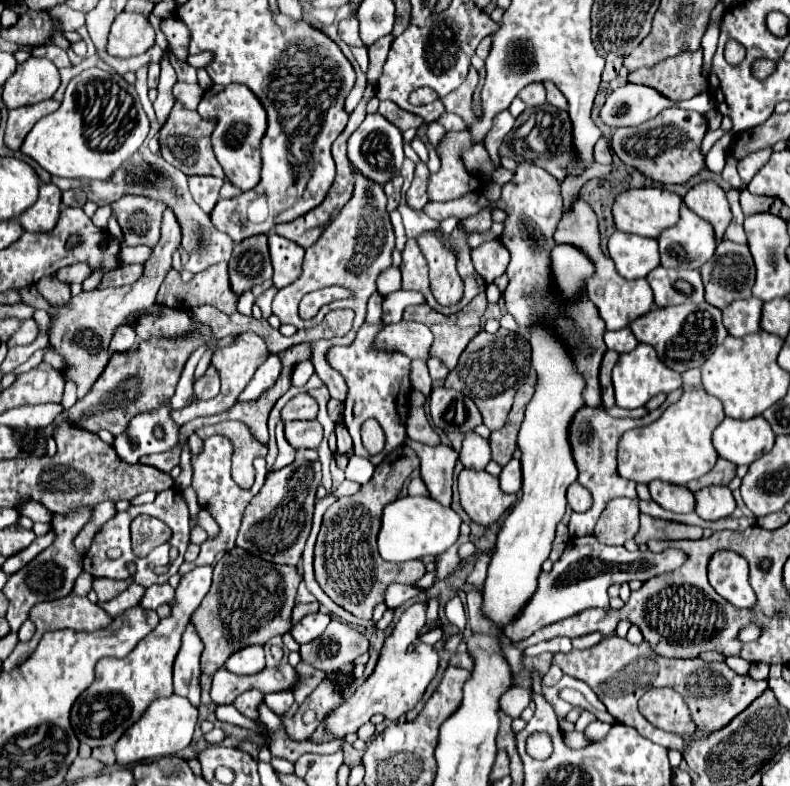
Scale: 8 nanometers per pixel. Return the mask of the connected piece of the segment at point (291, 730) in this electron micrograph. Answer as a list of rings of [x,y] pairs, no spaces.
[[[331,681],[321,683],[297,709],[295,715],[283,717],[283,729],[293,741],[307,741],[321,725],[323,717],[341,703],[341,697]]]

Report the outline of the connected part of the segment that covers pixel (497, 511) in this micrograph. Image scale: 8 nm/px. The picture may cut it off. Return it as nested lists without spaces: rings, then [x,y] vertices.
[[[463,469],[459,473],[459,495],[461,495],[461,505],[463,505],[465,513],[475,523],[479,523],[483,527],[497,523],[499,517],[517,501],[515,495],[509,495],[509,493],[501,491],[497,477],[489,475],[487,471],[469,471],[469,469]]]

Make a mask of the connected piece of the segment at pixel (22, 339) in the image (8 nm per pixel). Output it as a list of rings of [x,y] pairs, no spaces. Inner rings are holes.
[[[27,319],[27,321],[23,321],[23,327],[9,339],[9,347],[13,347],[13,345],[29,345],[37,337],[39,337],[39,329],[37,329],[35,319]]]

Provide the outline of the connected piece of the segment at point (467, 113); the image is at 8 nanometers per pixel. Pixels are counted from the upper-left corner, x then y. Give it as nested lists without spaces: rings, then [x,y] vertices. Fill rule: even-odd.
[[[471,67],[467,79],[461,83],[461,87],[457,87],[451,95],[447,95],[447,99],[443,99],[445,103],[445,109],[449,113],[457,113],[467,125],[479,121],[479,115],[473,113],[473,107],[471,107],[471,99],[473,99],[473,91],[479,83],[479,73]]]

